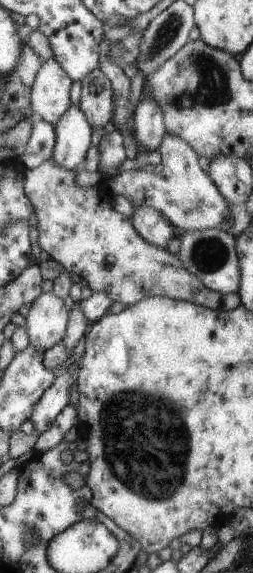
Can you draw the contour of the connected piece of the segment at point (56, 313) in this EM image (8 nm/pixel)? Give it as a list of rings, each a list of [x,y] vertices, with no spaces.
[[[52,291],[42,292],[32,301],[25,317],[30,345],[45,352],[65,336],[70,310],[63,298]]]

